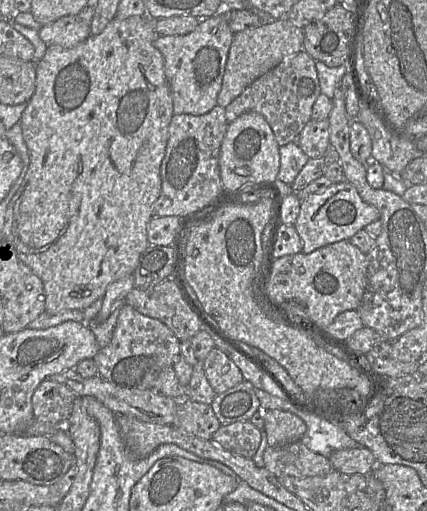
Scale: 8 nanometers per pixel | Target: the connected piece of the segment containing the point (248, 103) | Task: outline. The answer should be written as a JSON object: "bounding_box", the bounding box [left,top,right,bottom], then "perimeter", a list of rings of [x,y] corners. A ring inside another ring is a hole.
{"bounding_box":[226,50,320,146],"perimeter":[[[302,50],[256,79],[226,106],[226,120],[229,124],[246,112],[259,113],[269,123],[278,145],[284,146],[292,142],[311,120],[312,107],[320,94],[315,60]]]}

